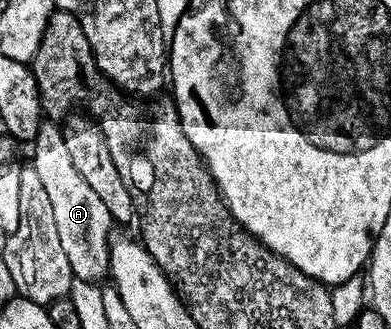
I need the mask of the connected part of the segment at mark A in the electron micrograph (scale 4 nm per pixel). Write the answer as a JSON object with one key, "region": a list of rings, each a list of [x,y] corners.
{"region":[[[46,121],[39,126],[38,136],[32,140],[34,159],[32,166],[40,177],[48,193],[49,202],[56,217],[57,232],[60,233],[61,248],[71,266],[75,280],[92,283],[105,280],[110,262],[110,245],[112,220],[104,201],[88,186],[88,181],[80,177],[80,173],[72,165],[72,157],[68,154],[68,145],[64,141],[61,126],[54,121]]]}

